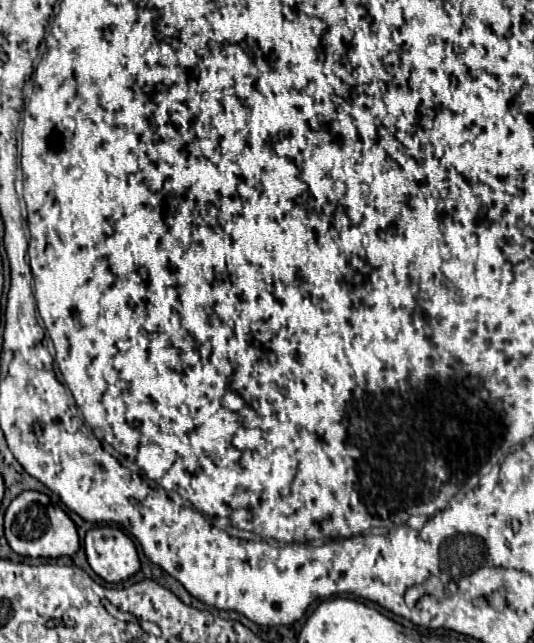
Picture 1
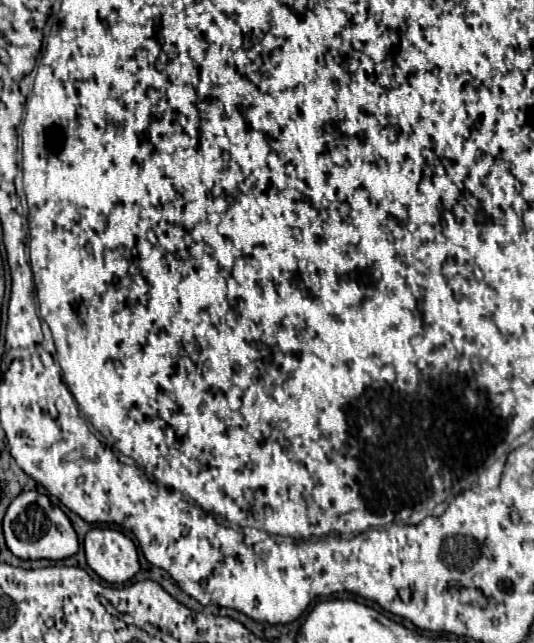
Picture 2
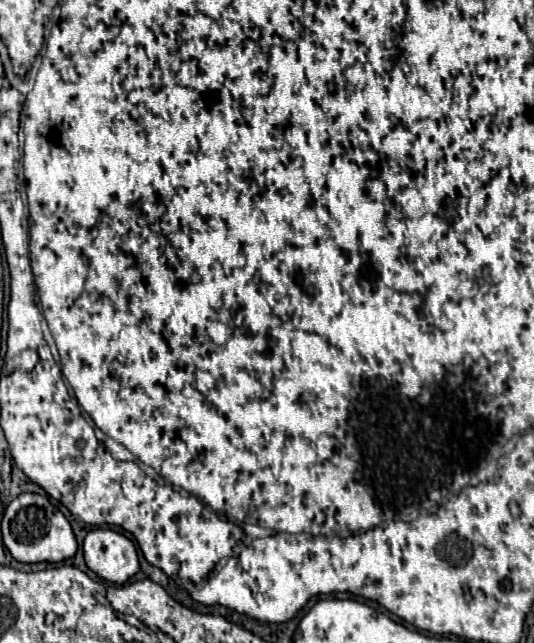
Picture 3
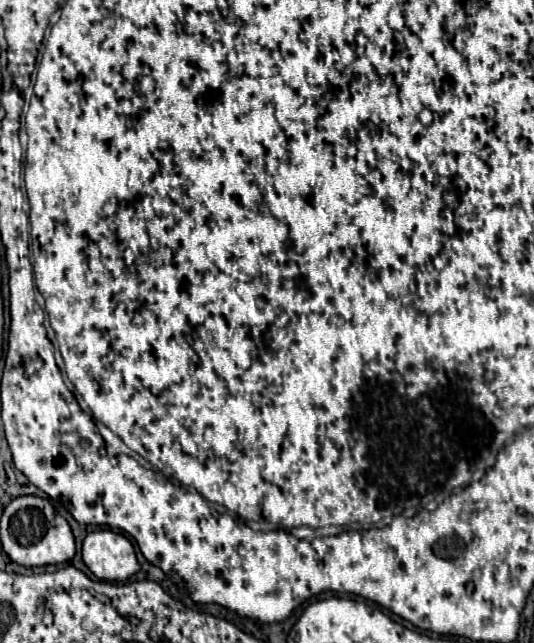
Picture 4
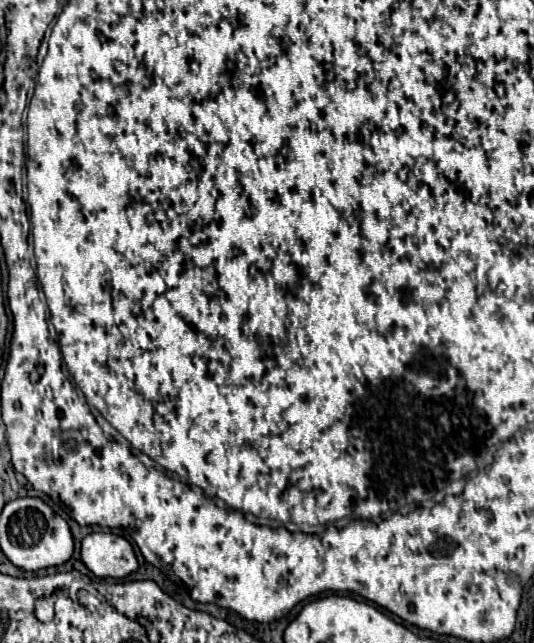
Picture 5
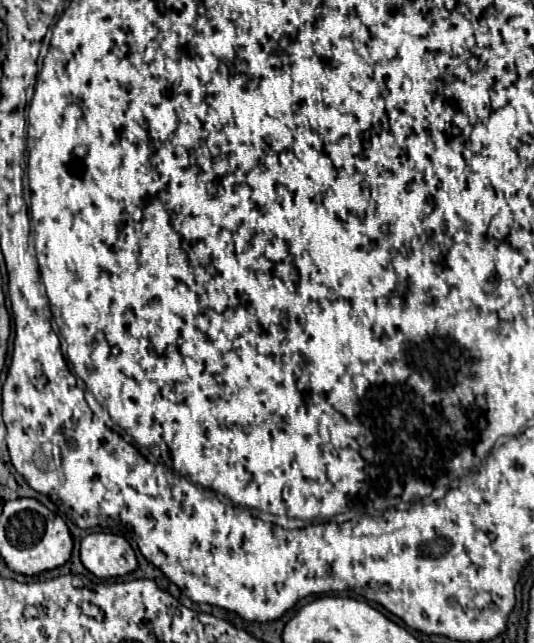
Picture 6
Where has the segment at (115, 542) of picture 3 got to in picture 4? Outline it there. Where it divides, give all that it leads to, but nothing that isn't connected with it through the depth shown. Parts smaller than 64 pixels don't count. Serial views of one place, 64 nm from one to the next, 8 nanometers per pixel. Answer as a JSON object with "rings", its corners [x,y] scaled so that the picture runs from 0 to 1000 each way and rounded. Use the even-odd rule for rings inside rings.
{"rings":[[[210,824],[169,827],[154,846],[154,868],[180,899],[202,905],[228,905],[262,886],[243,840]]]}

